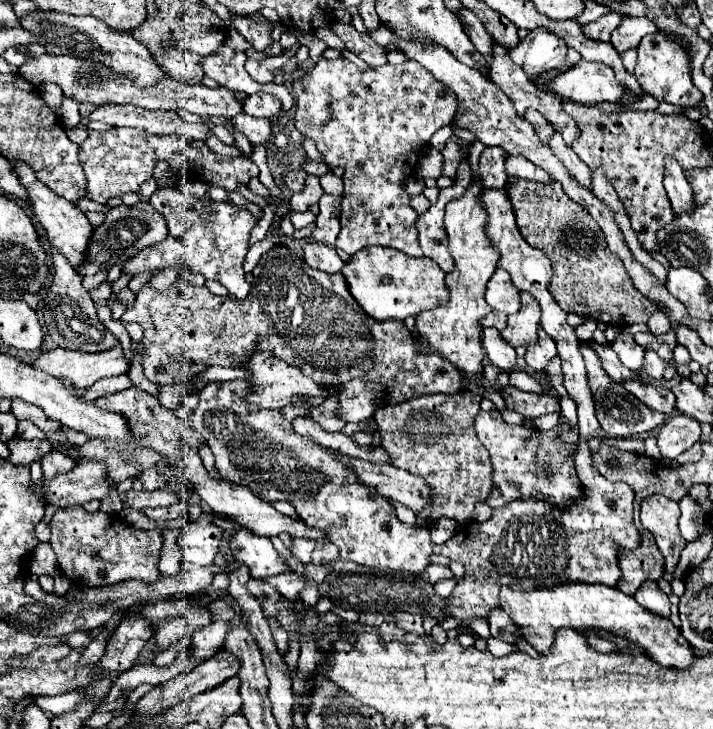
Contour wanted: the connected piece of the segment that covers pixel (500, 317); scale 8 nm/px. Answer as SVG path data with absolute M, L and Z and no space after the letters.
M494 310L494 312L490 312L490 314L482 320L482 328L486 328L486 326L494 326L494 328L502 330L502 328L504 328L504 324L506 323L507 315L504 314L504 312Z

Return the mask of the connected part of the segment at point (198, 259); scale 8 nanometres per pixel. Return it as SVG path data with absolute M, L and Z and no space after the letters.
M176 186L158 188L150 206L160 212L168 222L168 238L152 248L140 250L132 260L122 266L122 274L134 276L140 272L166 270L180 266L180 270L192 270L204 278L216 280L228 288L237 299L244 299L250 293L250 284L245 279L243 261L250 246L250 232L258 224L256 216L248 208L240 208L232 202L208 202L202 204L200 198L182 192Z

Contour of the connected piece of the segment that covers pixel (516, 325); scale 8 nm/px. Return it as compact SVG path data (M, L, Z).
M526 292L522 294L522 306L514 316L508 316L506 328L500 332L502 340L512 348L530 346L536 342L536 330L540 322L540 306Z

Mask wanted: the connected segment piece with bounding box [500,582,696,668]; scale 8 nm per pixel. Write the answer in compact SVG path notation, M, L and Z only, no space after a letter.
M568 582L568 584L558 584L552 588L540 588L540 590L532 590L532 592L516 592L516 590L510 590L508 586L504 586L500 590L500 606L514 620L514 624L520 626L520 632L524 634L524 638L540 654L550 652L556 632L560 628L572 628L576 632L582 632L588 640L588 646L602 654L616 652L616 644L600 636L600 632L610 632L616 638L624 638L624 640L632 642L650 660L654 660L656 664L660 664L664 668L688 668L696 660L692 646L682 636L680 628L676 628L672 624L670 618L654 616L652 612L642 608L632 596L628 596L616 588L610 588L606 584Z

